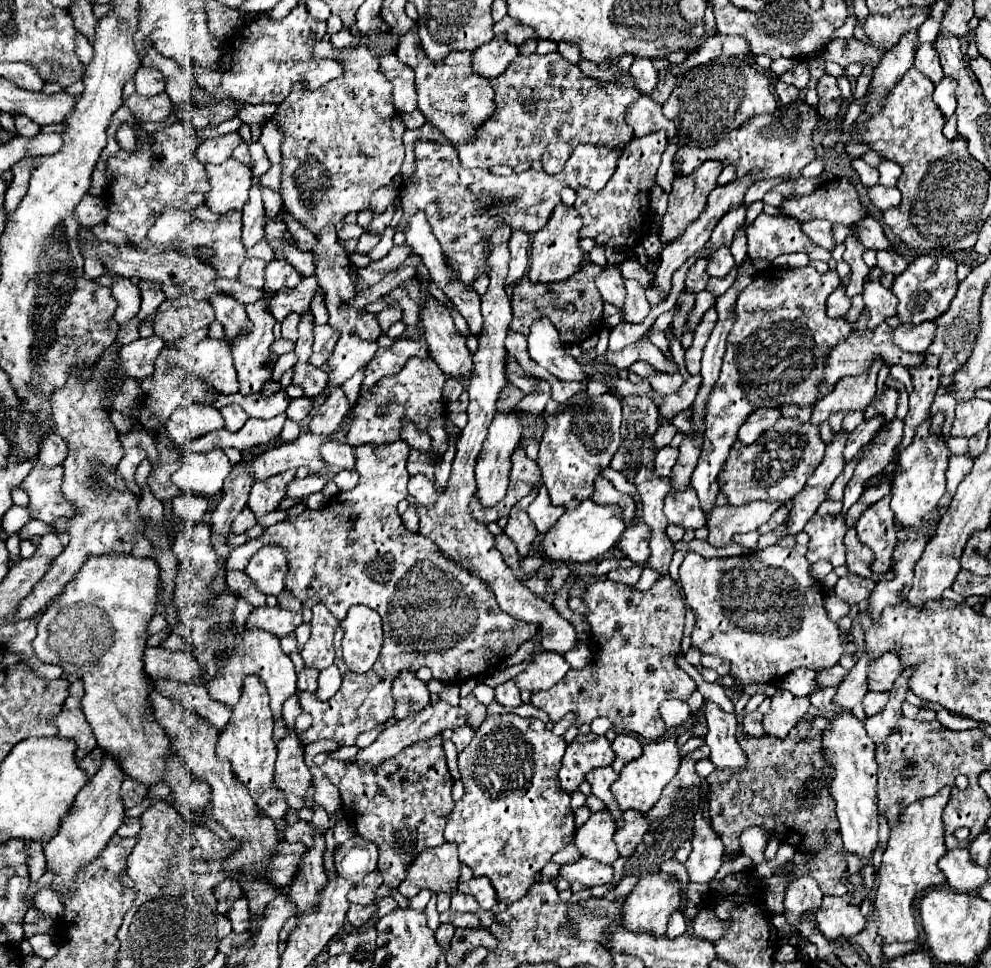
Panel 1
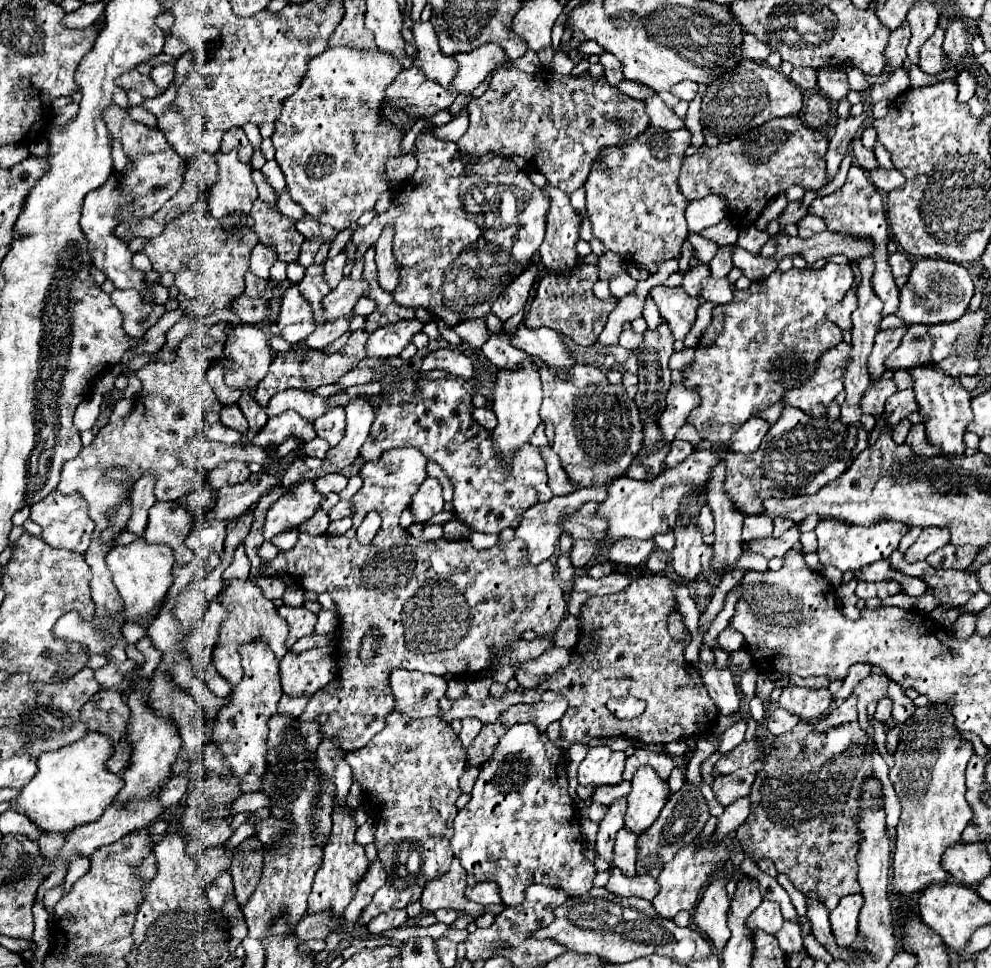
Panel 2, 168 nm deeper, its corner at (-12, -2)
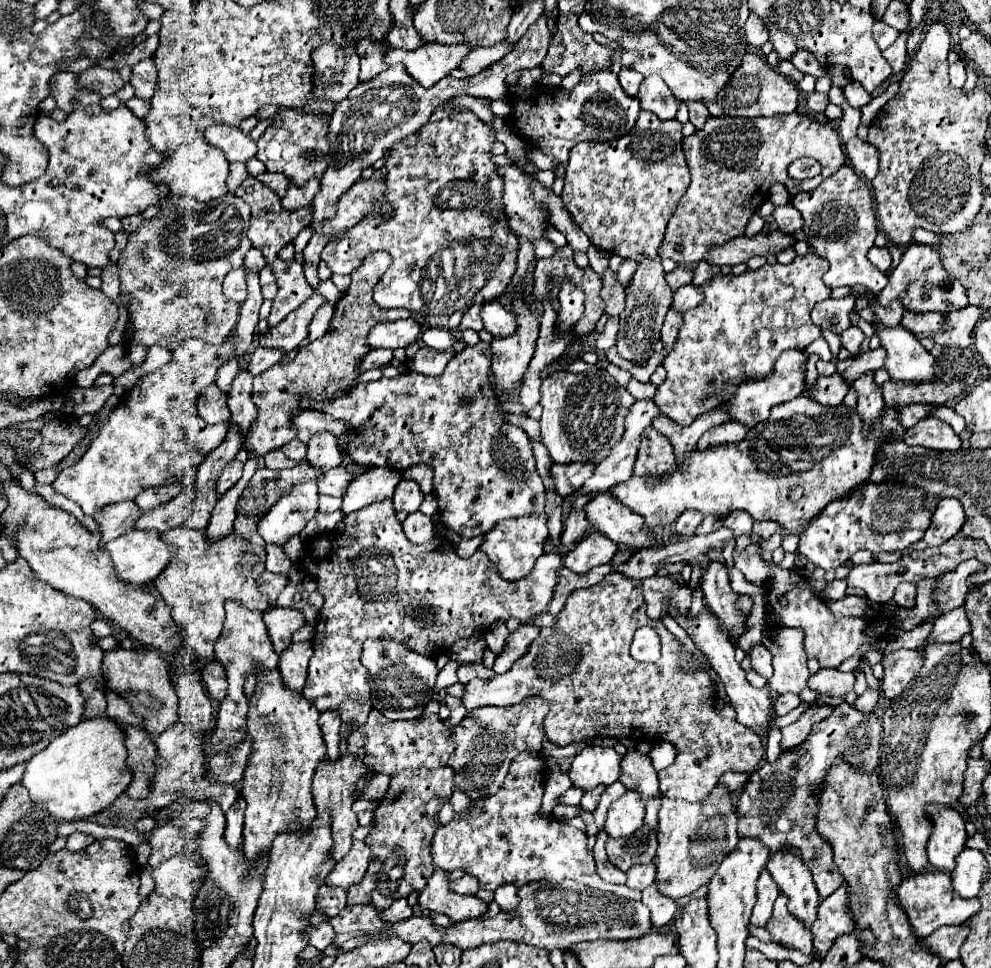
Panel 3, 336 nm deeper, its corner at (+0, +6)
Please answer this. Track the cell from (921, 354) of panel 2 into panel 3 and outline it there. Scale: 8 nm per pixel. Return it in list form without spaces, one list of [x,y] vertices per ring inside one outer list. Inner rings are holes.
[[[884,348],[870,350],[870,352],[858,356],[858,358],[854,360],[854,364],[852,364],[842,376],[846,376],[846,380],[854,382],[856,378],[860,378],[862,374],[866,374],[868,370],[878,370],[878,368],[882,368],[882,366],[884,366],[884,360],[886,360],[886,350],[884,350]]]

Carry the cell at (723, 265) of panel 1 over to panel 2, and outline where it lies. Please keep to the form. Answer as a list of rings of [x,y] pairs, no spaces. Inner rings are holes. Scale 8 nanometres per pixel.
[[[708,276],[706,280],[702,280],[700,300],[712,302],[712,304],[718,306],[718,304],[730,302],[732,292],[734,292],[734,286],[728,282],[728,278],[712,278],[712,276]]]

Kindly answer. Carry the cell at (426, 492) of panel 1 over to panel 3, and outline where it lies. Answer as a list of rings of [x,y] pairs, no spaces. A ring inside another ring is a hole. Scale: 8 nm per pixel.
[[[402,478],[394,490],[394,508],[400,512],[416,512],[424,500],[424,492],[420,490],[420,486],[414,480],[406,480]]]

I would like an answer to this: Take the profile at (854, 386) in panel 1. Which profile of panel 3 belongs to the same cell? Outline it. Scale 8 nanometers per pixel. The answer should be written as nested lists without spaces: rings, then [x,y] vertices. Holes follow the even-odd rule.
[[[876,302],[876,304],[866,306],[866,308],[860,312],[860,316],[874,326],[874,336],[872,336],[872,340],[870,340],[870,348],[880,348],[878,330],[880,330],[880,328],[896,328],[896,326],[900,326],[902,314],[904,314],[904,308],[902,308],[902,304],[898,304],[898,302],[890,304],[890,308],[882,308],[882,306]]]

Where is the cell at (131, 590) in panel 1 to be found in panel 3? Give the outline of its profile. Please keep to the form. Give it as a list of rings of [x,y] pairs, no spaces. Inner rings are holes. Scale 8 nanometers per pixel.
[[[132,530],[128,534],[122,534],[118,536],[116,540],[108,542],[104,546],[110,556],[112,556],[112,562],[114,562],[114,570],[116,570],[116,576],[126,582],[126,584],[132,584],[132,586],[142,586],[142,584],[148,584],[152,582],[164,568],[166,564],[170,562],[172,558],[172,552],[174,552],[174,546],[170,544],[164,544],[160,540],[160,534],[156,530]]]

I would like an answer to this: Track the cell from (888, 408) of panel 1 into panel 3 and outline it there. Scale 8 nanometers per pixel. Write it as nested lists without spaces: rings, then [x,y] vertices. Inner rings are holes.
[[[840,374],[818,376],[818,386],[812,392],[812,398],[818,400],[820,404],[838,406],[842,404],[842,398],[848,394],[850,388],[852,388],[852,382],[846,382]]]

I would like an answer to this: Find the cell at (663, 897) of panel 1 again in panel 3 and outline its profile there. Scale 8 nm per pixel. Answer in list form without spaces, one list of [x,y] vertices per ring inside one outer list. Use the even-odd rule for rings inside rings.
[[[716,786],[712,796],[704,802],[682,802],[672,798],[662,798],[662,808],[658,812],[658,852],[654,858],[656,880],[654,884],[672,900],[690,896],[700,886],[708,884],[718,870],[718,864],[736,848],[740,842],[736,834],[736,812],[732,808],[732,798],[728,790]]]

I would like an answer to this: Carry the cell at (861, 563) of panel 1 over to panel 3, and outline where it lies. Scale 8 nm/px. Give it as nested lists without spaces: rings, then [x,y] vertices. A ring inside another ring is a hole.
[[[902,582],[898,588],[896,588],[896,594],[894,594],[894,600],[904,606],[904,608],[910,608],[914,606],[914,596],[916,596],[916,586],[912,582]]]

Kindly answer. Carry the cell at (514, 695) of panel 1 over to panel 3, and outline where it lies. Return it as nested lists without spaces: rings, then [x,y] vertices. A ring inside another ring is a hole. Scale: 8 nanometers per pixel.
[[[530,696],[520,704],[506,708],[478,708],[478,712],[468,712],[460,726],[452,728],[452,740],[456,742],[456,750],[450,754],[448,764],[452,766],[456,786],[466,792],[472,800],[478,796],[488,796],[496,792],[506,778],[510,760],[514,754],[532,748],[540,750],[544,740],[542,722],[550,710],[550,702],[542,696]]]

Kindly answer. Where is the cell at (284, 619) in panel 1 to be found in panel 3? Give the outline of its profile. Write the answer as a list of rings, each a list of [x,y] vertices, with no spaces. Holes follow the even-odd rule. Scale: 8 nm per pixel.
[[[278,606],[268,608],[264,612],[264,622],[268,626],[268,634],[274,644],[276,654],[280,654],[290,644],[290,636],[306,624],[302,610],[278,608]]]

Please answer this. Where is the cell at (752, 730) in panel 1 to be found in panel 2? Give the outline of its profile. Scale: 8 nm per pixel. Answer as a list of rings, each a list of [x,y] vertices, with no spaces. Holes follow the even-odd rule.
[[[776,708],[776,710],[766,718],[768,730],[770,730],[772,734],[776,734],[776,736],[792,730],[798,722],[800,722],[798,716],[794,716],[792,712],[784,712],[784,708]]]

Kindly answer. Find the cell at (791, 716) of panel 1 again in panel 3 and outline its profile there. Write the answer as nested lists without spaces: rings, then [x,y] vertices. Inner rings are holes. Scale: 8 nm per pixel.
[[[784,628],[782,632],[768,632],[762,644],[774,654],[774,676],[768,680],[768,688],[776,694],[794,692],[800,694],[808,686],[810,670],[802,648],[802,630]]]

